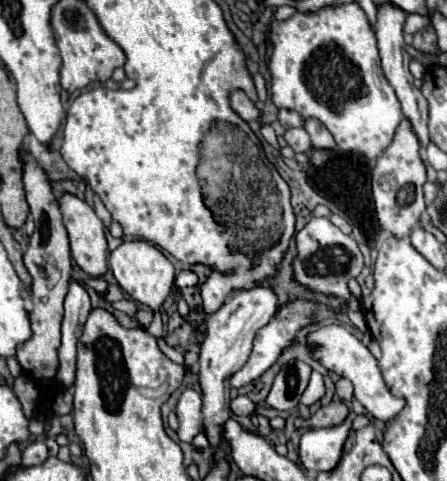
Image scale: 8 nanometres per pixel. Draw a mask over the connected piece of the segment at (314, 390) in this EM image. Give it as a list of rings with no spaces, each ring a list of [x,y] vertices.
[[[312,372],[310,384],[308,384],[306,392],[302,394],[302,404],[312,406],[312,404],[316,404],[322,396],[324,396],[324,380],[322,380],[322,374],[320,374],[320,372]]]

